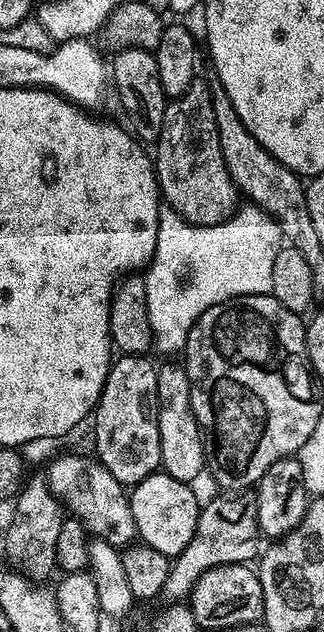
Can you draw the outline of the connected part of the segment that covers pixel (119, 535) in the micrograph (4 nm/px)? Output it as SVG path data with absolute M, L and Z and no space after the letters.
M64 454L48 466L46 481L52 493L59 496L67 509L84 523L92 538L106 540L117 548L127 547L137 541L136 525L129 495L123 482L114 480L104 463L95 457L83 458L80 454Z

